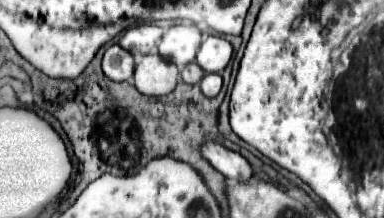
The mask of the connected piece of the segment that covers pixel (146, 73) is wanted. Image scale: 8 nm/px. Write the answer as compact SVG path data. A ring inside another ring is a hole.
M157 52L143 56L141 62L135 64L133 84L145 96L165 96L173 92L177 80L179 70L171 62L163 60Z

